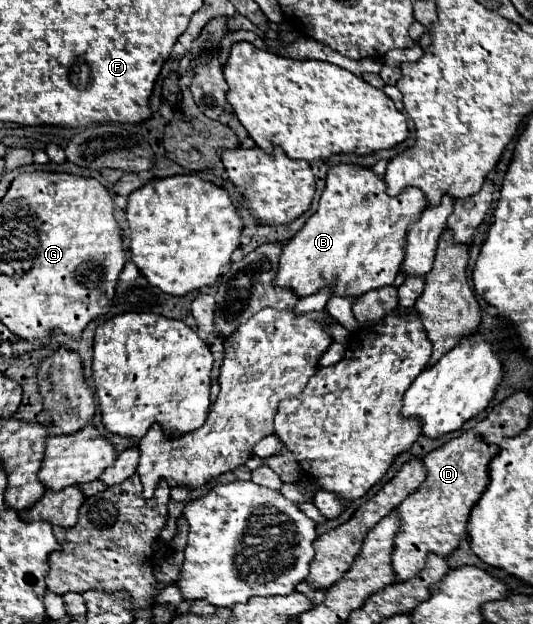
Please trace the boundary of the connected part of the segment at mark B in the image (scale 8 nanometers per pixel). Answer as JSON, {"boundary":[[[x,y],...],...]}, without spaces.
{"boundary":[[[335,165],[329,169],[325,191],[319,199],[317,213],[309,217],[305,227],[283,245],[279,257],[279,271],[273,279],[275,287],[287,287],[295,291],[297,297],[309,297],[321,289],[331,289],[339,297],[361,297],[371,289],[381,289],[393,285],[399,265],[403,263],[403,247],[409,223],[417,221],[427,207],[423,191],[407,189],[397,197],[385,193],[385,181],[379,179],[371,169],[361,169],[355,165]]]}

